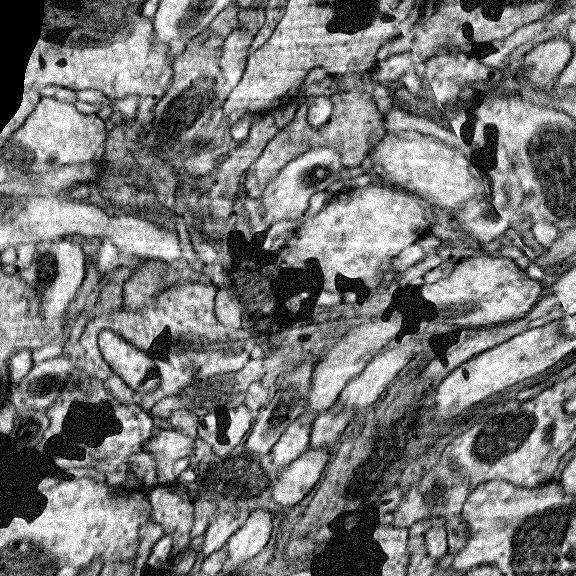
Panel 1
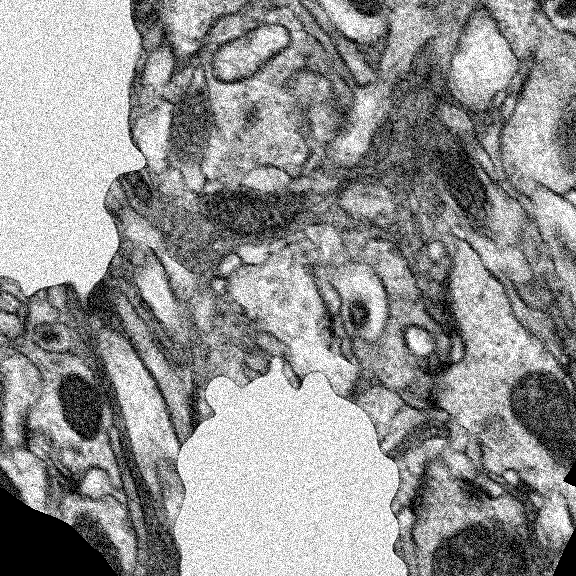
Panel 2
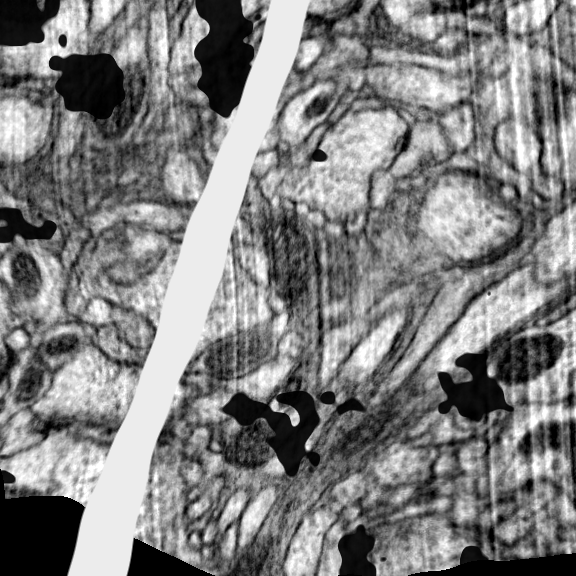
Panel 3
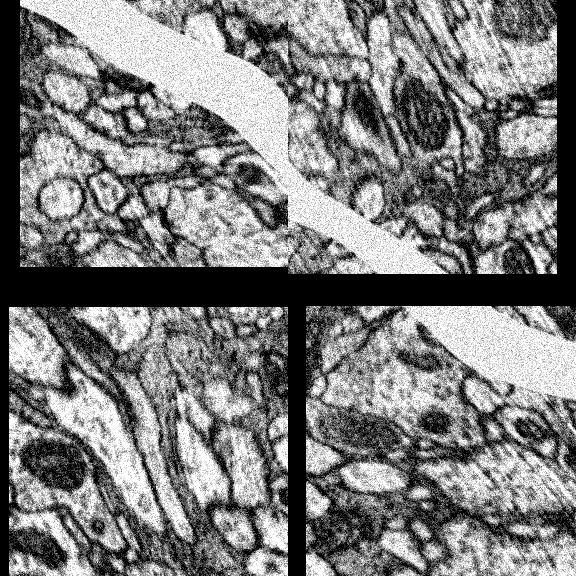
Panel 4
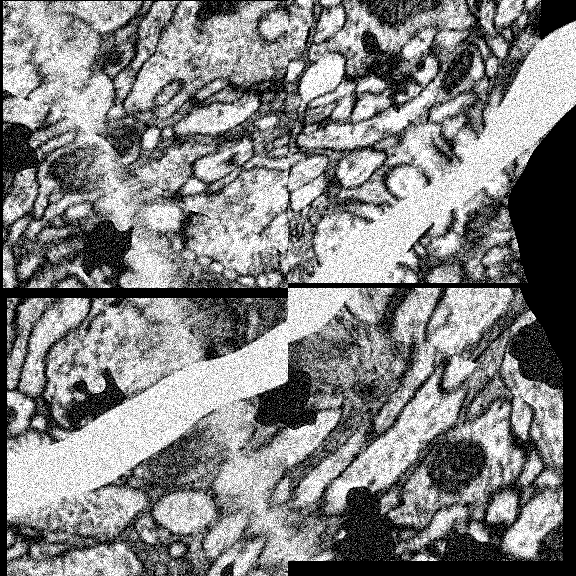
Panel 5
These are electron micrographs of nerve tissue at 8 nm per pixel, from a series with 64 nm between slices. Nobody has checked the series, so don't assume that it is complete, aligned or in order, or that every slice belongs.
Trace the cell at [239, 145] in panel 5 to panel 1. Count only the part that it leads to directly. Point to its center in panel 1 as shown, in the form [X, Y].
[287, 196]

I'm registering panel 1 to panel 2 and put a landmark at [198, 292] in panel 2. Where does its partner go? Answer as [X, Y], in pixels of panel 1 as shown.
[356, 345]

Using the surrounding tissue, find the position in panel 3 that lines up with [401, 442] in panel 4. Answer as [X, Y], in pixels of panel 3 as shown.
[205, 366]

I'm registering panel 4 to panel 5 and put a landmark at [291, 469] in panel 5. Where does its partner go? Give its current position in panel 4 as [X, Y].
[204, 517]

